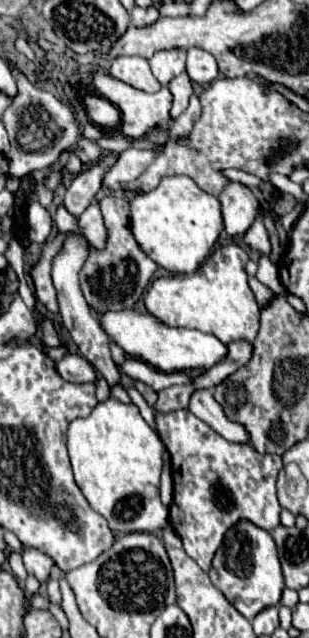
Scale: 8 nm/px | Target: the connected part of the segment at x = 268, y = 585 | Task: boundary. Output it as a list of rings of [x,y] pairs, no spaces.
[[[240,519],[234,527],[226,531],[220,549],[216,551],[212,559],[210,579],[212,579],[212,585],[218,587],[224,593],[224,597],[246,619],[252,619],[264,607],[278,605],[282,589],[284,589],[284,579],[282,579],[282,569],[280,569],[276,543],[272,535],[256,527],[254,523]]]

